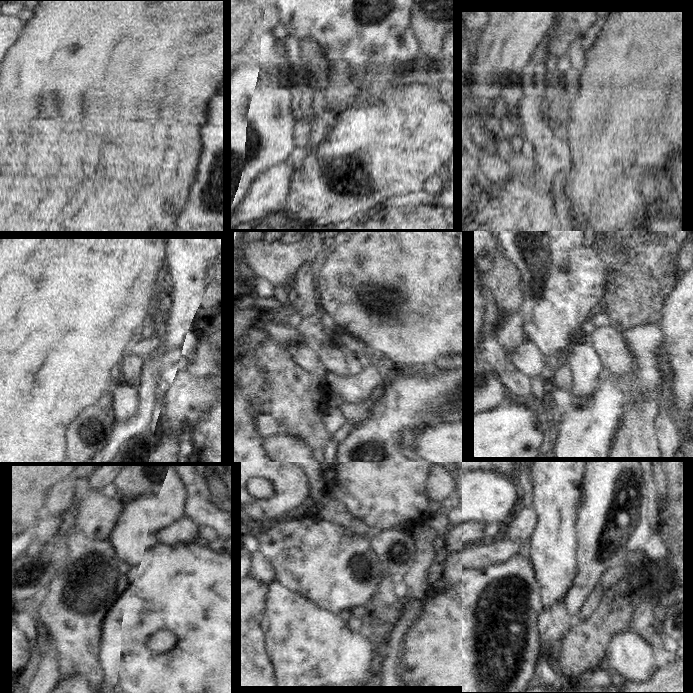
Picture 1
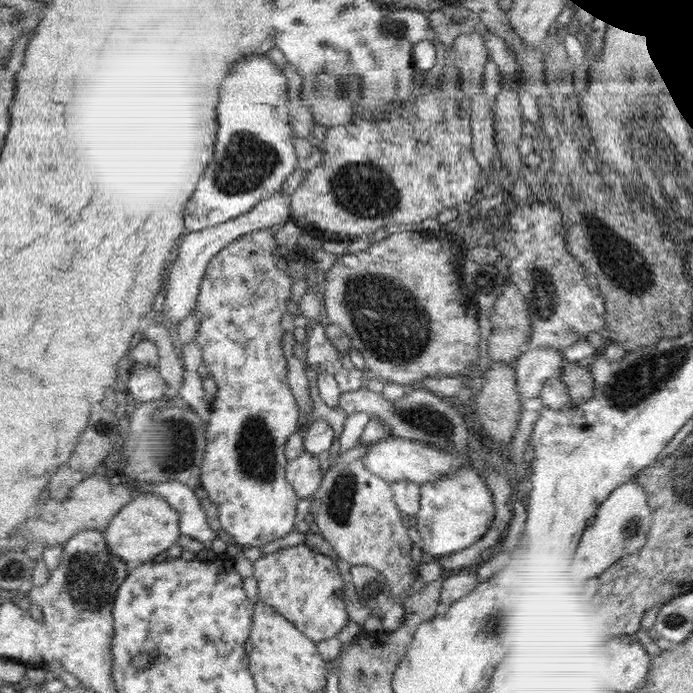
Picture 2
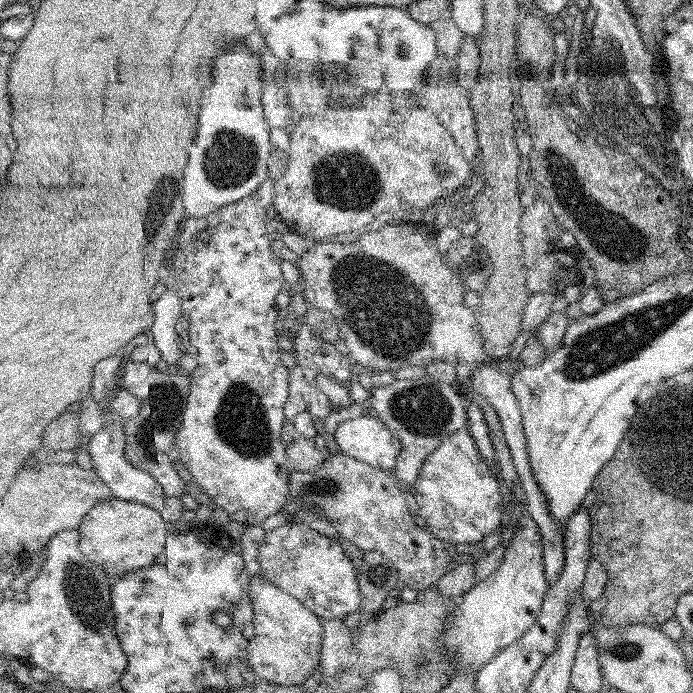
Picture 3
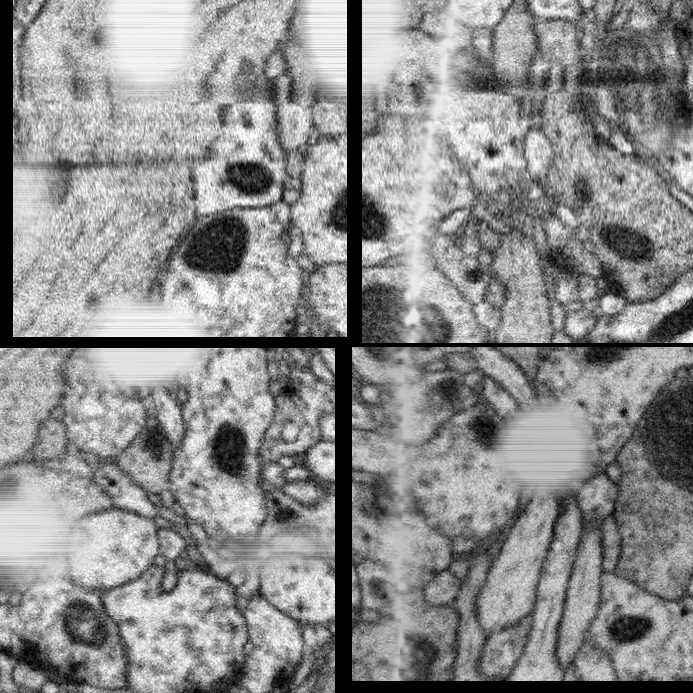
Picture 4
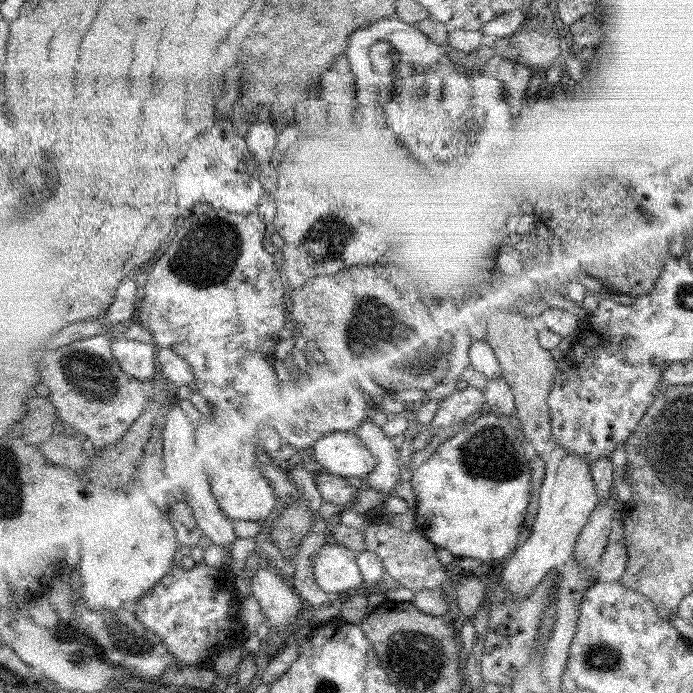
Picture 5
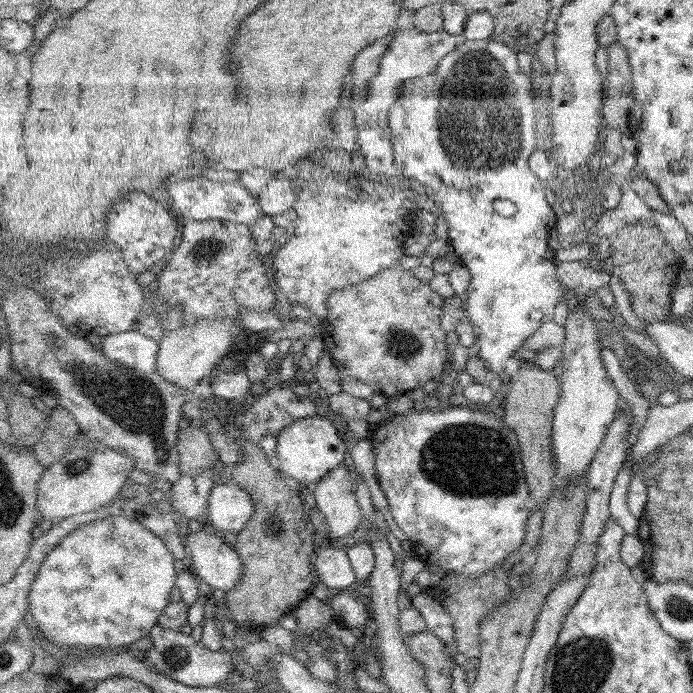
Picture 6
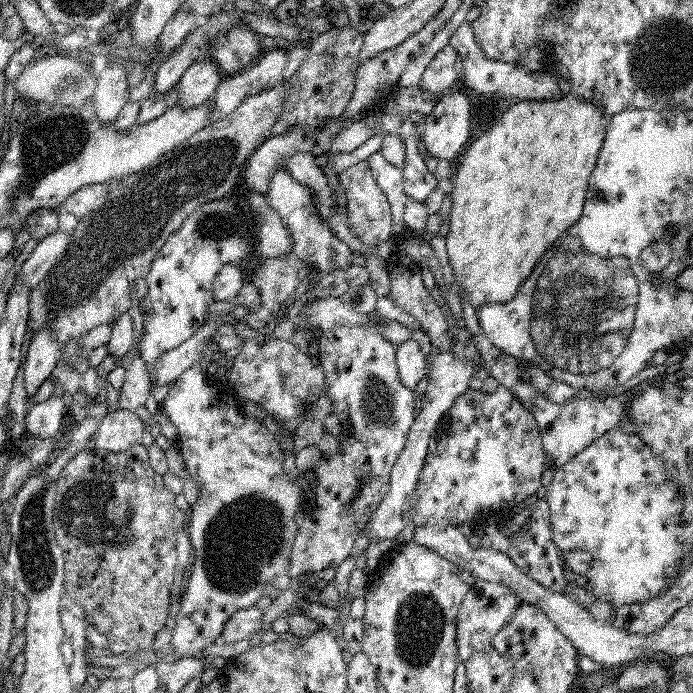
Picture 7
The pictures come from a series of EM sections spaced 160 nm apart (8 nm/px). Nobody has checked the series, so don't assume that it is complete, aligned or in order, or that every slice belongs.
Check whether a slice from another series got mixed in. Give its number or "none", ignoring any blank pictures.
7

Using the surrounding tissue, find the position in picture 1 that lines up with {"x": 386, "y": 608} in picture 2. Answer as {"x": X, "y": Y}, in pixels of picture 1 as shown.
{"x": 409, "y": 569}

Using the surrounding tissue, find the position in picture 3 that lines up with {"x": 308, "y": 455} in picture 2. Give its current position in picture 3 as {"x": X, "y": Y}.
{"x": 301, "y": 432}

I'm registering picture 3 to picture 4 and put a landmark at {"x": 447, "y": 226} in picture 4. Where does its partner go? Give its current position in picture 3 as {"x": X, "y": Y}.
{"x": 436, "y": 208}

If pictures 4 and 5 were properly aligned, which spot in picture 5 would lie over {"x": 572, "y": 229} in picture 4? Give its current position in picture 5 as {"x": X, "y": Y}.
{"x": 534, "y": 242}

